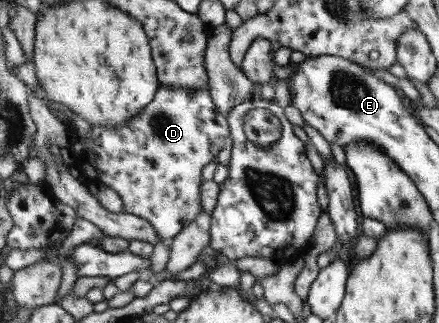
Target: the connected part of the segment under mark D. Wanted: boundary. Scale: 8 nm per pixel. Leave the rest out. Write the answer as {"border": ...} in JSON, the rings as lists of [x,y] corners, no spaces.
{"border":[[[38,81],[35,93],[39,99],[48,100],[51,108],[64,116],[64,123],[69,127],[69,150],[72,153],[73,167],[79,168],[90,181],[102,182],[113,189],[123,201],[123,211],[145,218],[165,241],[172,240],[203,211],[201,206],[201,183],[203,183],[205,166],[216,161],[217,155],[225,147],[225,139],[231,137],[230,123],[214,103],[210,89],[169,88],[160,85],[157,96],[139,115],[124,125],[108,127],[93,125],[72,109],[52,101],[45,88]]]}

